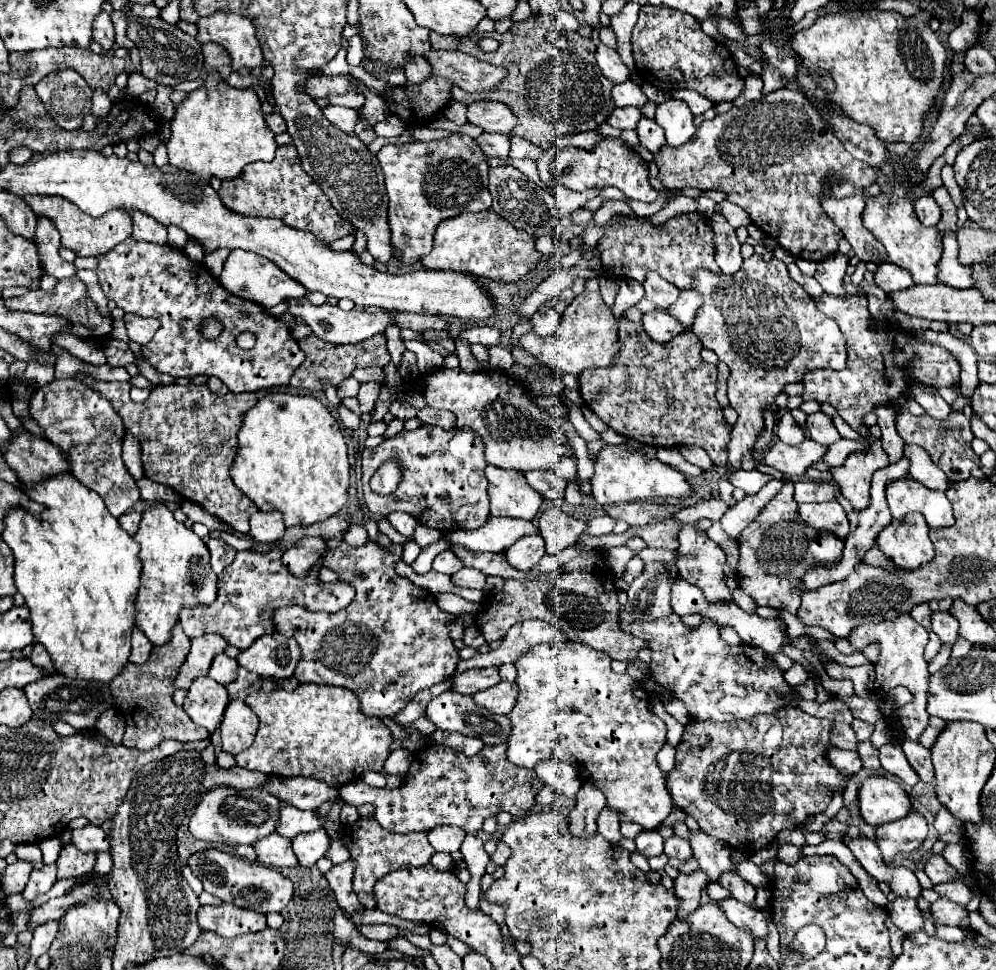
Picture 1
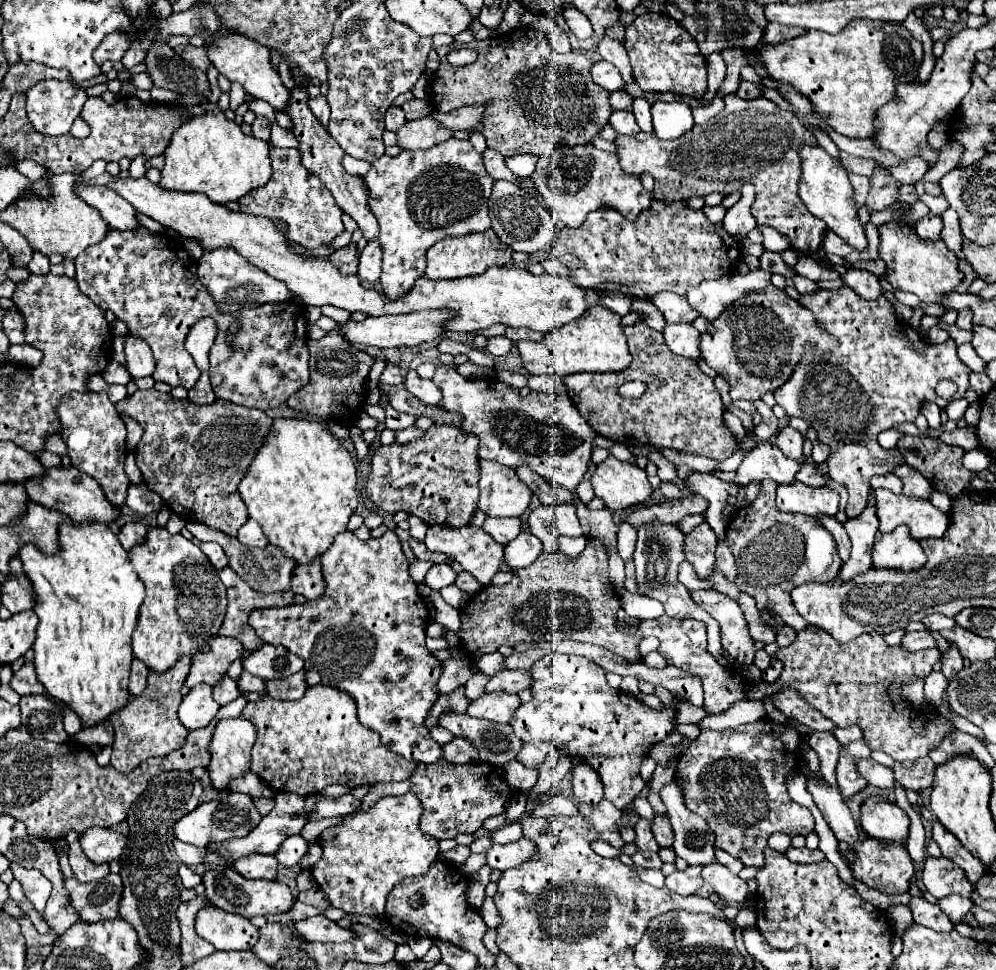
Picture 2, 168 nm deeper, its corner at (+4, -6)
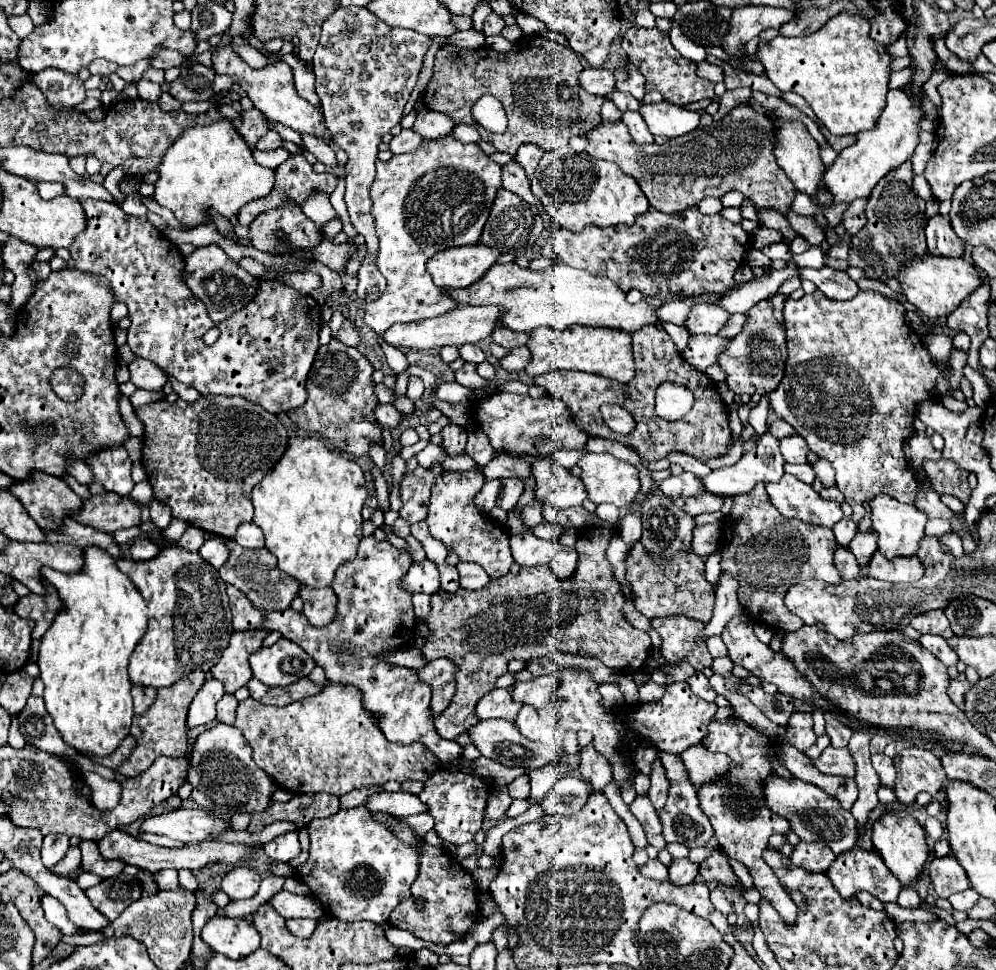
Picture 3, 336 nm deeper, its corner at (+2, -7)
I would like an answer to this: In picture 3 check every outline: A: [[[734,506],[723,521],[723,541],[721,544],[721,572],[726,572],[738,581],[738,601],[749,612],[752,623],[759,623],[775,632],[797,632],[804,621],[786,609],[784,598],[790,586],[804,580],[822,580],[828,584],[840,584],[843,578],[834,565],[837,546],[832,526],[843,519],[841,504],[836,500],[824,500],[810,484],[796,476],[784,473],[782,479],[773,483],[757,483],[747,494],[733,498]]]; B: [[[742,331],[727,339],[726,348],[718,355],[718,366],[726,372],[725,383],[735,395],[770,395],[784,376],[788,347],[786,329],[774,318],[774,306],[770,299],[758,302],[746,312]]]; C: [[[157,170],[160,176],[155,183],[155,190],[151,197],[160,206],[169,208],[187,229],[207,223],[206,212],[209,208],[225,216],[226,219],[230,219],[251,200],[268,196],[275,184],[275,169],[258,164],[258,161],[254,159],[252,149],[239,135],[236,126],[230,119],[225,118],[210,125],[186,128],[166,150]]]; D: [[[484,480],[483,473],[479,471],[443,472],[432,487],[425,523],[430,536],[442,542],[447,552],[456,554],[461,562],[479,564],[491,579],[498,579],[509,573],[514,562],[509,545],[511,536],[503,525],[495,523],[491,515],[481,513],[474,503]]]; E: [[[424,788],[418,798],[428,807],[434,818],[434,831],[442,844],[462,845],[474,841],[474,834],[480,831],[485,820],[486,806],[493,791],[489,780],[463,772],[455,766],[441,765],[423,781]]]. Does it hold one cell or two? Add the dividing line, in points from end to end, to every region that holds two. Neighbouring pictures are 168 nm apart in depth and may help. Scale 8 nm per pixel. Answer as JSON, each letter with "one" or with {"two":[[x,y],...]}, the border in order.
{"A":{"two":[[766,483],[765,491],[769,501],[784,516],[825,525],[831,529]]},"B":"one","C":"one","D":"one","E":"one"}

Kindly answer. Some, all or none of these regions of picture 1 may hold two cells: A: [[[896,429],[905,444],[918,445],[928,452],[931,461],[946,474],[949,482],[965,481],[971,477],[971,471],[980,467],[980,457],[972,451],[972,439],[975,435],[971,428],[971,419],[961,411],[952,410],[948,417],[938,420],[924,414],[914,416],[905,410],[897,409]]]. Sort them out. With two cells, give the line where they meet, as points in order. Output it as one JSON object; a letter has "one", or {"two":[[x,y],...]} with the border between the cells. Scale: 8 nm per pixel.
{"A":"one"}

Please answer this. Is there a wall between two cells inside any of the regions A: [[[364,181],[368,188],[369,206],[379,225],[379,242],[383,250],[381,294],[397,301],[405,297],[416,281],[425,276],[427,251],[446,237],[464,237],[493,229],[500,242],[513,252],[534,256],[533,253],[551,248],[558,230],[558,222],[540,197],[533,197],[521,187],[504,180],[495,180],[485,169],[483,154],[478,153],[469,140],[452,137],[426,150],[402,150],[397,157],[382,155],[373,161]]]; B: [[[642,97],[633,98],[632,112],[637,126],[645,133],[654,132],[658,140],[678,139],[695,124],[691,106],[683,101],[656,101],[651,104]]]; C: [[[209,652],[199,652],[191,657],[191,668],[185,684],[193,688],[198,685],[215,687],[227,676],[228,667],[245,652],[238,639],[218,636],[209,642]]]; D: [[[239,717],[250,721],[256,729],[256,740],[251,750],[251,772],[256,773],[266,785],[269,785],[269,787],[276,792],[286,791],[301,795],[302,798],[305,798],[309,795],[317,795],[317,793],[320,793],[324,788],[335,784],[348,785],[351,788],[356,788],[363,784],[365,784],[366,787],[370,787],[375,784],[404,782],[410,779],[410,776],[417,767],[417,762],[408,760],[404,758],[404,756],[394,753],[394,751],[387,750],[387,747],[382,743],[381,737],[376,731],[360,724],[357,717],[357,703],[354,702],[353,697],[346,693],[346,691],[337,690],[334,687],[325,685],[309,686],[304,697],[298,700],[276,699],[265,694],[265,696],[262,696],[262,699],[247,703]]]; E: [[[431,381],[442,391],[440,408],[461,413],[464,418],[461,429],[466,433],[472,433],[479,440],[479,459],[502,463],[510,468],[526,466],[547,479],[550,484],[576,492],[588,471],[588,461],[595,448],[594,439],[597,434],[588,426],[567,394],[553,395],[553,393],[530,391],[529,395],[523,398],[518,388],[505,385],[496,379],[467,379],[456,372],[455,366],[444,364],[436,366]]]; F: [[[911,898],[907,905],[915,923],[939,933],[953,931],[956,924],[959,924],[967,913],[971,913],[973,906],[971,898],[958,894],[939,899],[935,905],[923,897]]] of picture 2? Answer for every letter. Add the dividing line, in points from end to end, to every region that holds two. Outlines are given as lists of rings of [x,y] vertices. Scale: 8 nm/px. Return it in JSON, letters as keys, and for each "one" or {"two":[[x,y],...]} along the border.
{"A":{"two":[[495,180],[488,198],[488,216],[491,227]]},"B":{"two":[[651,106],[650,116],[653,131]]},"C":"one","D":"one","E":"one","F":{"two":[[936,904],[945,914],[955,925]]}}

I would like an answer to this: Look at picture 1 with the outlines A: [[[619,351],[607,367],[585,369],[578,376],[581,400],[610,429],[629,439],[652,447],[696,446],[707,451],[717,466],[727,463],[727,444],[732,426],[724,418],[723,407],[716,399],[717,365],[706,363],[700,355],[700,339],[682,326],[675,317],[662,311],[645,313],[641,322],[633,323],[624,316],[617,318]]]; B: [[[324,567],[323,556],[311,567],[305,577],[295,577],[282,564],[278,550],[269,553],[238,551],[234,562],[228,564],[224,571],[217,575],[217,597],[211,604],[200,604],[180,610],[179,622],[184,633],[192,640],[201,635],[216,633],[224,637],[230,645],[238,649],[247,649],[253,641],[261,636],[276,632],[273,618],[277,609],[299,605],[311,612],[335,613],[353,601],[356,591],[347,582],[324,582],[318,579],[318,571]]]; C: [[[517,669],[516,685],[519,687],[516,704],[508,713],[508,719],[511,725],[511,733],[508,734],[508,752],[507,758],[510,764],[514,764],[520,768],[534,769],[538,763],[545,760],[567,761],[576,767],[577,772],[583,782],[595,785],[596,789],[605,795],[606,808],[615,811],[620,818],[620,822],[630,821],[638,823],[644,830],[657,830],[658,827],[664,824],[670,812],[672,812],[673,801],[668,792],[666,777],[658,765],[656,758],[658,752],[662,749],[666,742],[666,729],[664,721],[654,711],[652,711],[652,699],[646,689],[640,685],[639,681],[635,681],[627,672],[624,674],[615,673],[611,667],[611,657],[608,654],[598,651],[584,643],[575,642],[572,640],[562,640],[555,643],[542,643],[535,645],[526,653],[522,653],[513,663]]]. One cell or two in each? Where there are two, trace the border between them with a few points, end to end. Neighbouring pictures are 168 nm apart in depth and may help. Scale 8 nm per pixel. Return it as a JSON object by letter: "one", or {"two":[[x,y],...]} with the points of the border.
{"A":{"two":[[641,322],[643,330],[652,339],[659,342],[670,340],[681,332],[687,331]]},"B":"one","C":"one"}

